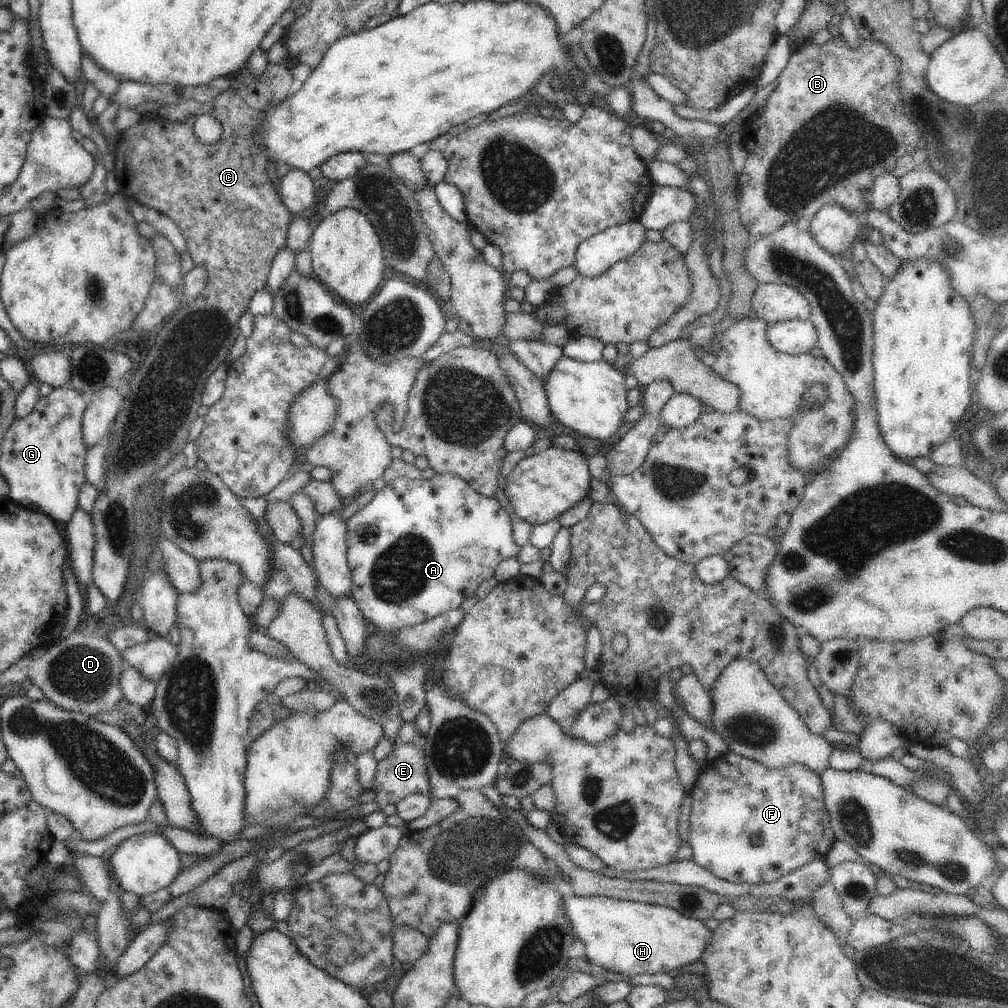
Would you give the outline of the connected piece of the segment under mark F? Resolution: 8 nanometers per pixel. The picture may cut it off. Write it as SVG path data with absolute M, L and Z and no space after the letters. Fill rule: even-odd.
M728 752L720 755L714 760L707 762L704 770L698 775L697 781L690 792L692 797L691 813L689 817L689 845L692 847L692 860L709 870L714 876L732 882L732 884L772 884L779 881L787 874L793 873L796 869L802 868L814 859L824 859L828 850L834 844L835 832L831 827L831 816L826 810L823 790L821 787L820 775L806 768L802 763L788 765L783 769L771 769L752 759L744 758L739 754Z

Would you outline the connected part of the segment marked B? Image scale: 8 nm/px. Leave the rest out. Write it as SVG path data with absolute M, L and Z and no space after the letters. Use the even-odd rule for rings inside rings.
M840 36L823 45L808 40L801 50L792 52L762 112L750 118L760 123L758 130L745 138L747 160L738 174L737 207L752 237L757 239L773 233L798 218L812 220L828 203L842 205L859 216L872 208L871 202L866 203L862 198L862 190L870 189L880 174L893 172L896 161L916 149L921 139L919 126L905 110L899 83L900 64L901 60L883 40L864 36L860 37L860 45L856 48L848 46Z

